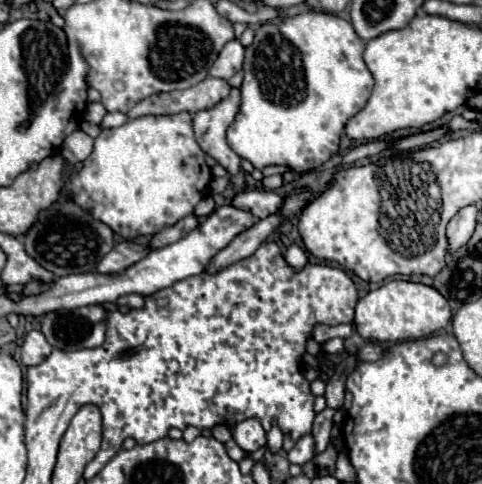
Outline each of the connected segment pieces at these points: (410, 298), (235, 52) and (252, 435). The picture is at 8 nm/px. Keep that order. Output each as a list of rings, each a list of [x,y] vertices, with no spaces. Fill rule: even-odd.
[[[390,281],[370,293],[366,293],[356,305],[356,331],[360,337],[372,343],[396,343],[408,339],[422,339],[450,323],[452,311],[448,301],[434,289],[422,283]]]
[[[230,41],[224,45],[218,59],[210,67],[210,77],[228,81],[236,71],[242,69],[242,61],[244,61],[244,47],[238,41]]]
[[[252,417],[234,427],[234,439],[246,453],[254,453],[266,445],[266,431],[260,419]]]

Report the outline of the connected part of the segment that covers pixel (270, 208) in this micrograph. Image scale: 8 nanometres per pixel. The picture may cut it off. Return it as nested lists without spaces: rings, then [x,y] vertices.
[[[252,189],[252,191],[242,191],[234,197],[234,207],[250,211],[252,215],[256,215],[258,219],[266,219],[274,213],[278,213],[278,209],[282,207],[282,197],[274,191],[266,191],[266,189]]]

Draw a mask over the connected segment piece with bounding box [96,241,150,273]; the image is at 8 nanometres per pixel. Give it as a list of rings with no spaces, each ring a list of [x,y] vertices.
[[[124,241],[114,245],[114,249],[98,263],[98,273],[120,273],[122,269],[128,269],[134,265],[134,261],[140,261],[146,257],[150,249],[146,245],[138,245],[132,241]]]

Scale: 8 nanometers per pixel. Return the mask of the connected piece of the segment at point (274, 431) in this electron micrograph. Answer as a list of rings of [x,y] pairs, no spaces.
[[[272,423],[270,431],[268,431],[268,449],[274,453],[280,451],[282,449],[282,437],[284,437],[284,433],[280,431],[280,427],[276,423]]]

